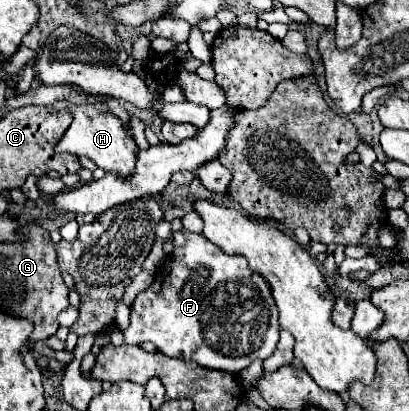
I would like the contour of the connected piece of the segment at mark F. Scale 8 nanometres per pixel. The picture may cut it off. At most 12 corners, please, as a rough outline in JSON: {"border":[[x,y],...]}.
{"border":[[203,234],[131,304],[124,343],[235,374],[281,328],[267,282]]}

